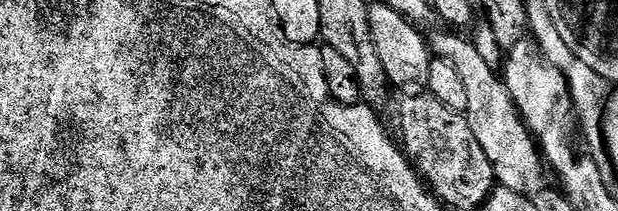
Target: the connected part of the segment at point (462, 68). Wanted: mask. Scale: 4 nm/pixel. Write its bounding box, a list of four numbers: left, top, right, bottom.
[429,33,544,195]

